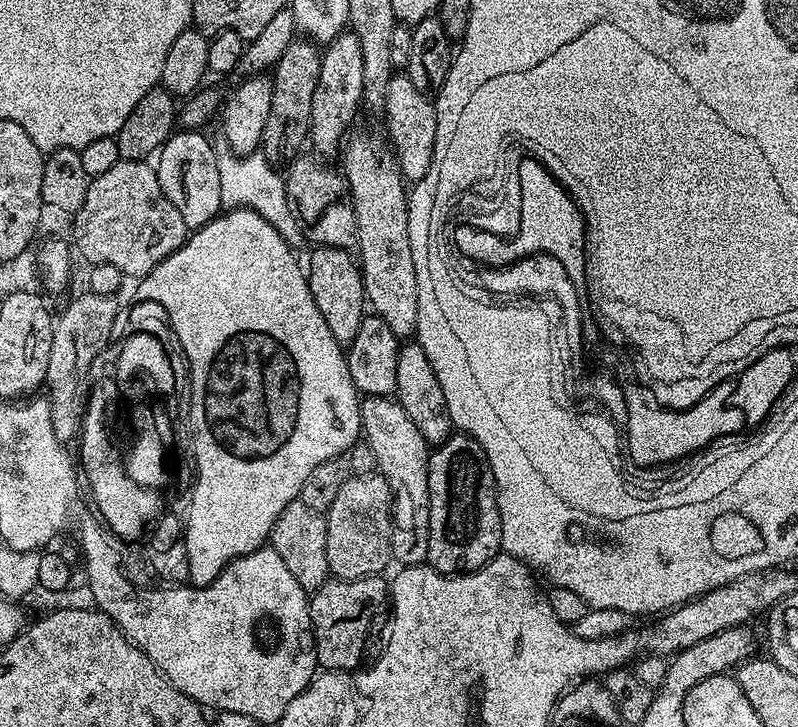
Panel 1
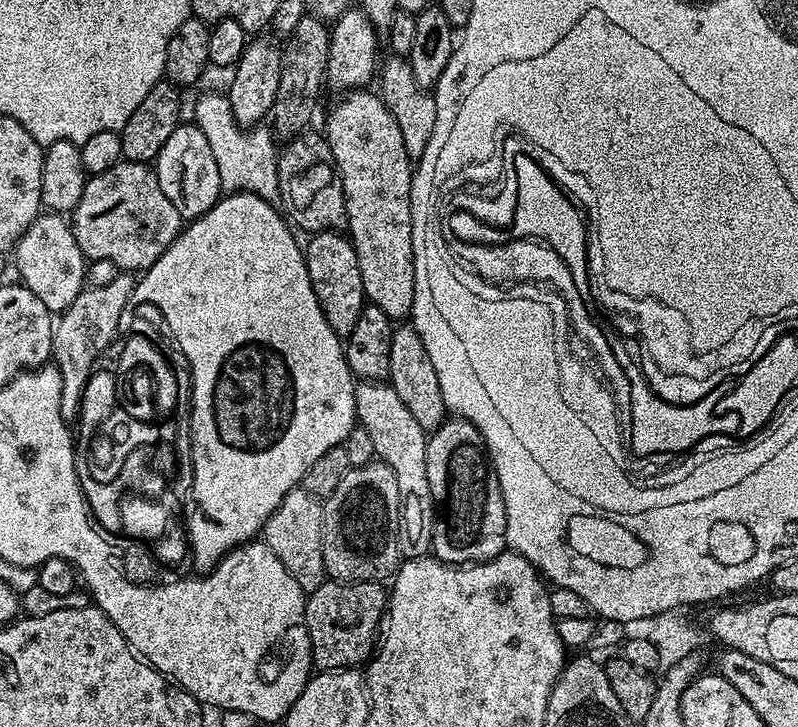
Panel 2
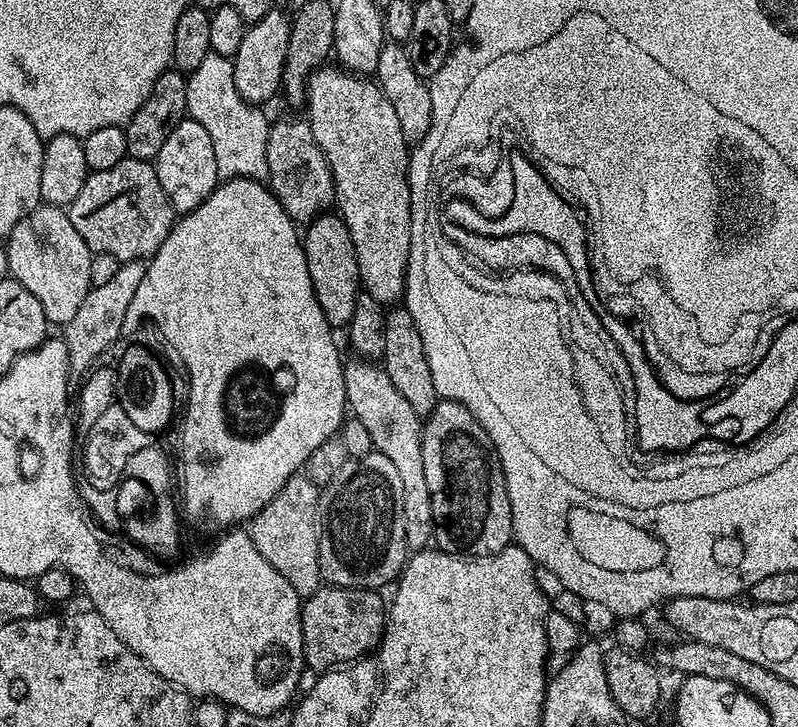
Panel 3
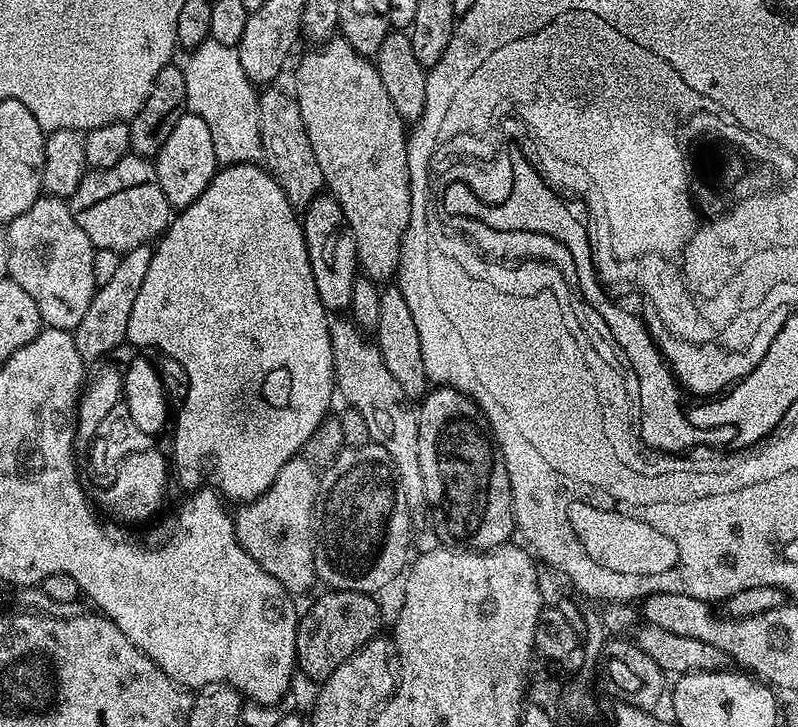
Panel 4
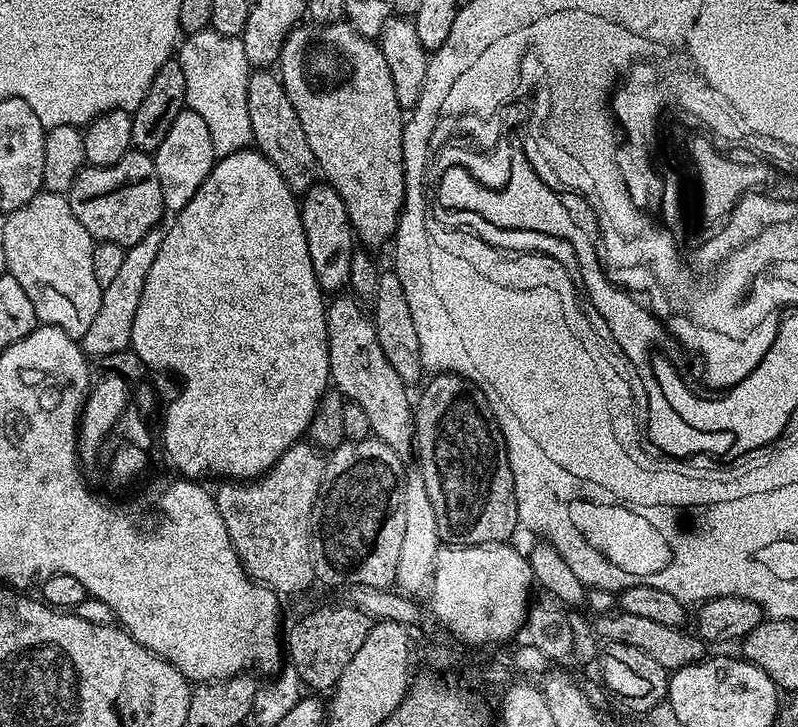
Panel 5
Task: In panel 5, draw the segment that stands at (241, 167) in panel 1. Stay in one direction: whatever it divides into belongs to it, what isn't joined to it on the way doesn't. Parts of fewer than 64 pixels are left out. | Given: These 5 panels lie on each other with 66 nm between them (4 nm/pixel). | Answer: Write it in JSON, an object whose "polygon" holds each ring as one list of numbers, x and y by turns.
{"polygon":[[209,28,189,33,184,40,176,59,185,75,187,109,201,115,209,127,210,142,218,158,247,149,251,145,252,131,246,86,252,67,246,58,243,41,239,37,220,35]]}

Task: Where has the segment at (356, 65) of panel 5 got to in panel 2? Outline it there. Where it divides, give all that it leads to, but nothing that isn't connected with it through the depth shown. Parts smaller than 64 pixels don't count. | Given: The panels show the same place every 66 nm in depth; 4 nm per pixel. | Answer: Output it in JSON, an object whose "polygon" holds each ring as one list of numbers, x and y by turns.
{"polygon":[[349,90,328,112,323,135,334,154,336,171,340,173,346,202,346,232,358,254,358,270,362,270,362,286,367,303,378,306,394,322,411,317,414,306,414,242,412,241,412,181,414,161,406,154,406,145,394,122,394,114,372,90]]}

